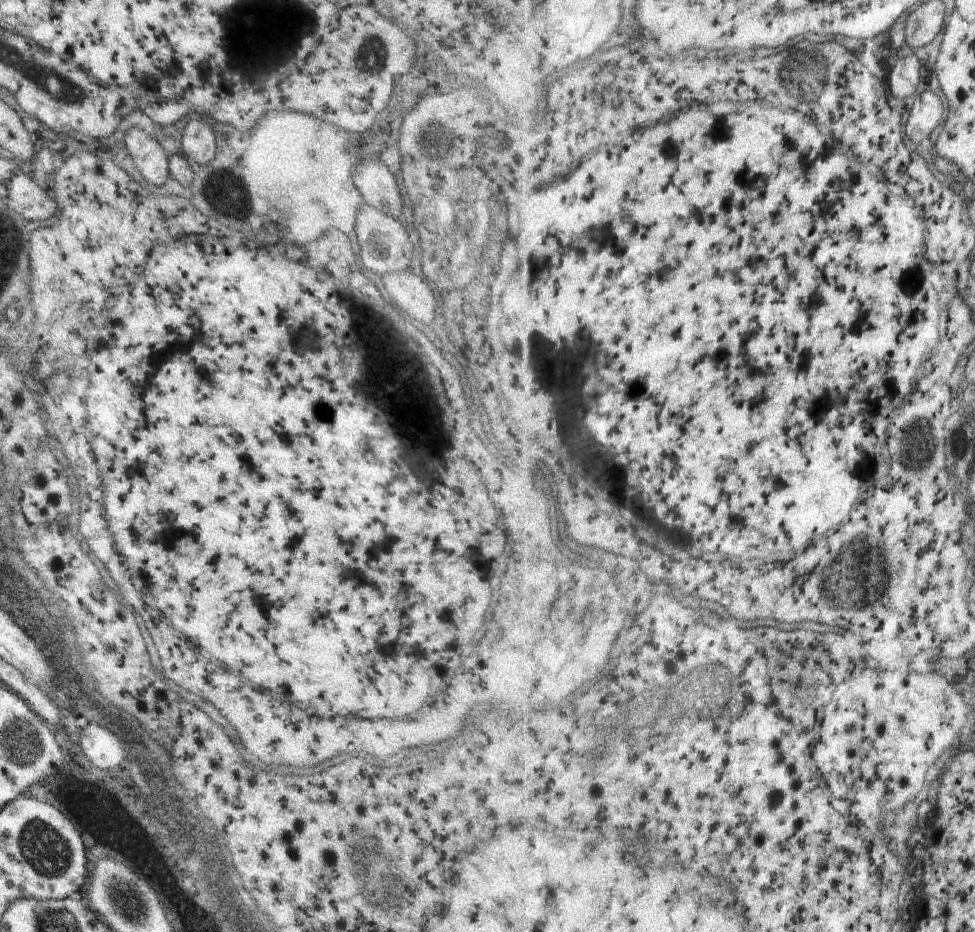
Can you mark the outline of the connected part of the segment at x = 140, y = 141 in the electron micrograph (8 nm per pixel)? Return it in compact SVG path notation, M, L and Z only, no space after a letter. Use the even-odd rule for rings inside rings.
M134 126L126 134L126 148L134 160L134 166L140 174L154 182L156 186L164 186L170 178L168 174L169 150L164 150L154 138L150 138L142 128Z

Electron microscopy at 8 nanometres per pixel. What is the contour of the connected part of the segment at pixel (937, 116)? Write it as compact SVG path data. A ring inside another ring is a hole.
M924 92L918 96L914 108L912 108L912 116L908 122L908 136L920 144L926 138L930 138L930 134L940 126L942 118L944 118L944 102L936 92Z

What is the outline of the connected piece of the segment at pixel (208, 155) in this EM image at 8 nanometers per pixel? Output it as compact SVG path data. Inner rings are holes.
M188 122L184 128L182 136L182 154L188 158L189 162L194 161L199 165L212 162L216 156L217 146L214 132L204 124L204 122Z

